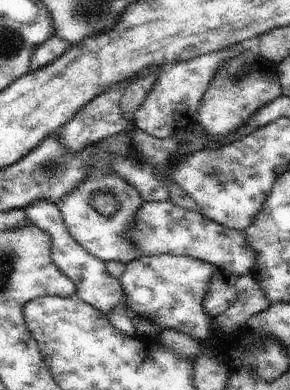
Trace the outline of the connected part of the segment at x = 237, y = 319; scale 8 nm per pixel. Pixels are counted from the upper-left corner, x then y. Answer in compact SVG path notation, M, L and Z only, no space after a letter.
M242 275L235 284L237 299L221 315L213 318L216 328L223 335L231 335L253 314L267 309L271 302L266 291L260 286L256 275Z

